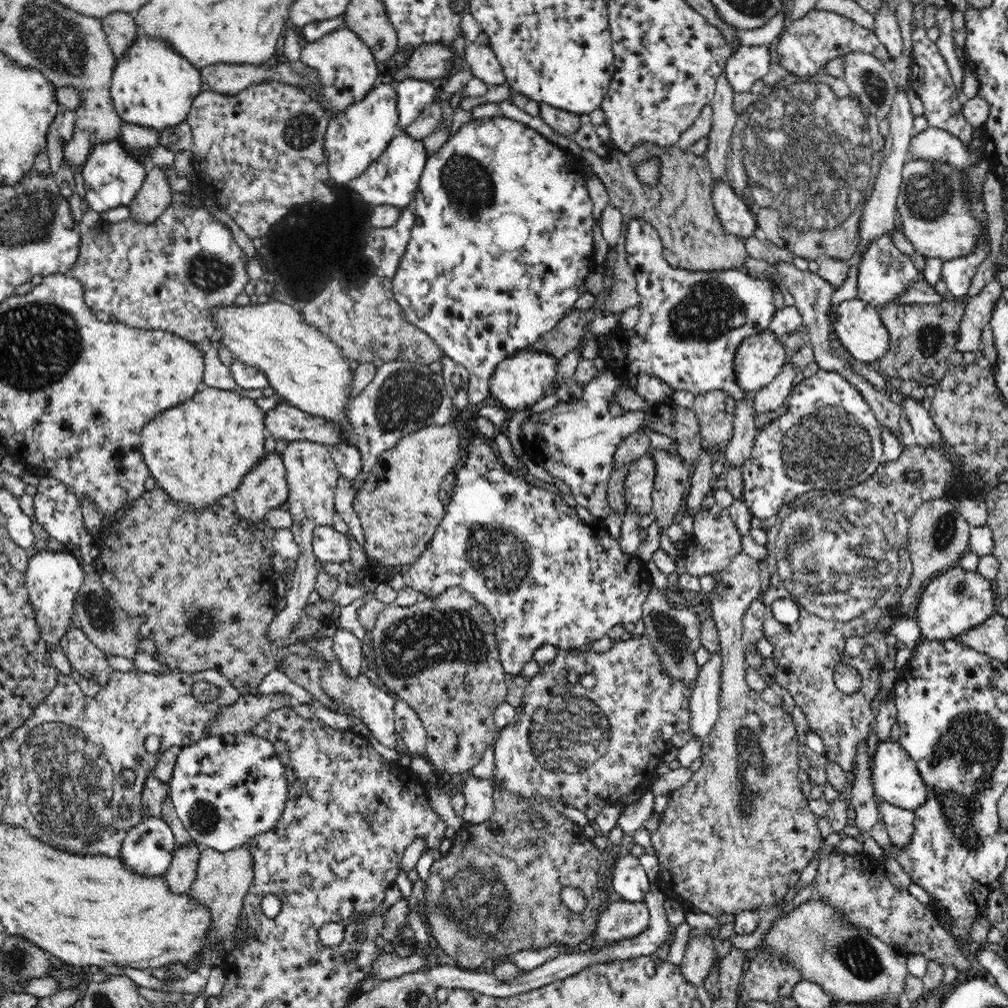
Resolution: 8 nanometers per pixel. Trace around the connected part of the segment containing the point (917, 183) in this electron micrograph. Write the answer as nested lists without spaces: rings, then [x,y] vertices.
[[[923,158],[908,159],[903,166],[903,179],[897,198],[897,209],[902,220],[903,234],[914,244],[918,253],[928,258],[939,258],[944,262],[956,260],[973,253],[978,247],[986,247],[990,250],[990,238],[987,223],[977,218],[971,212],[971,190],[967,188],[967,178],[962,169],[950,166],[941,160],[924,160]]]

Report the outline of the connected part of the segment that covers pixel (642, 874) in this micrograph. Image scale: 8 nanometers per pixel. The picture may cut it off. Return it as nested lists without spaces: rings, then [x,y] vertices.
[[[628,855],[615,863],[612,869],[612,886],[622,901],[642,902],[649,892],[650,880],[638,857]]]

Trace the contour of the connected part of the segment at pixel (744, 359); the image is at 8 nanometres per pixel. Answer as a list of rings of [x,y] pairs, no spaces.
[[[770,328],[768,331],[748,336],[740,344],[740,348],[736,351],[734,359],[736,382],[738,386],[745,390],[746,394],[755,393],[762,390],[766,384],[770,384],[780,372],[780,369],[787,363],[789,353],[783,346],[783,338],[778,338],[776,333],[772,333]]]

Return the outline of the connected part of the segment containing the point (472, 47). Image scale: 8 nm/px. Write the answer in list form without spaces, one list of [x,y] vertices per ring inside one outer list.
[[[469,42],[465,53],[464,60],[468,62],[467,66],[471,68],[474,77],[492,86],[508,86],[503,68],[498,63],[498,57],[489,44],[477,46],[473,42]]]

